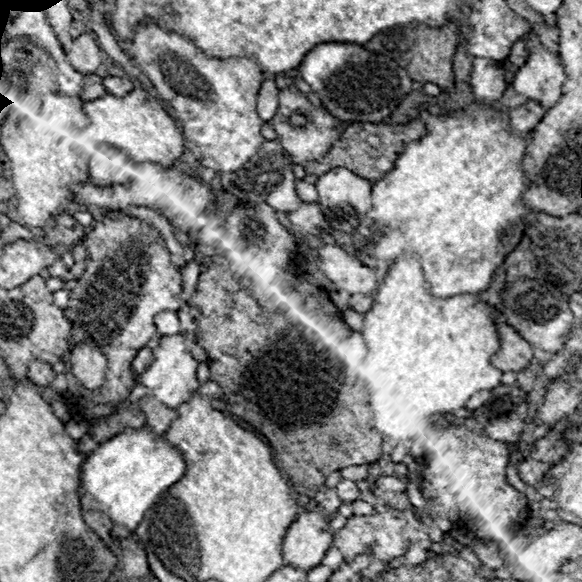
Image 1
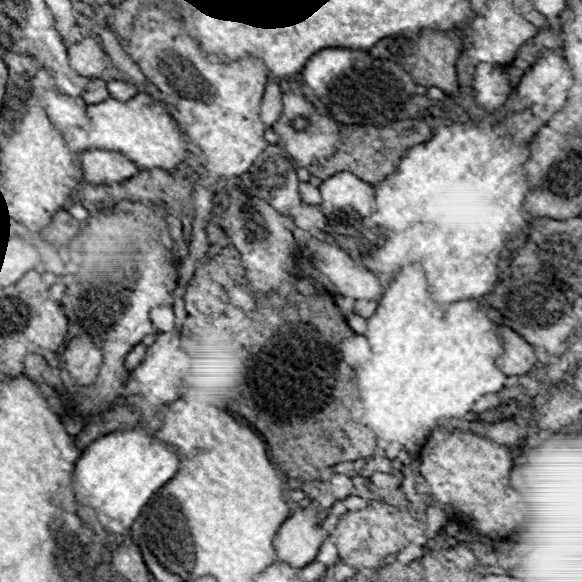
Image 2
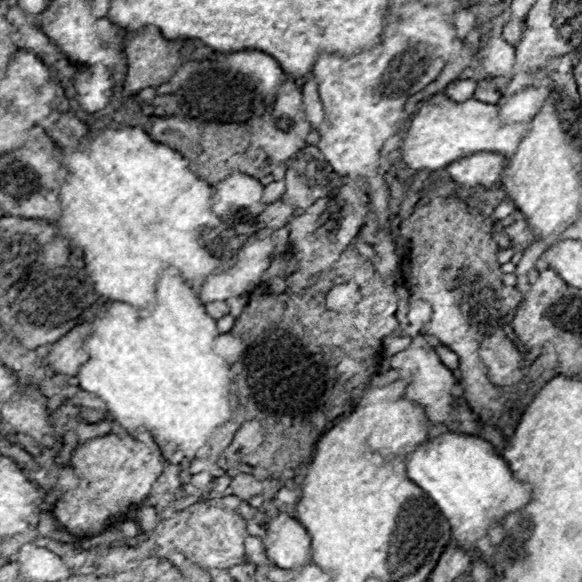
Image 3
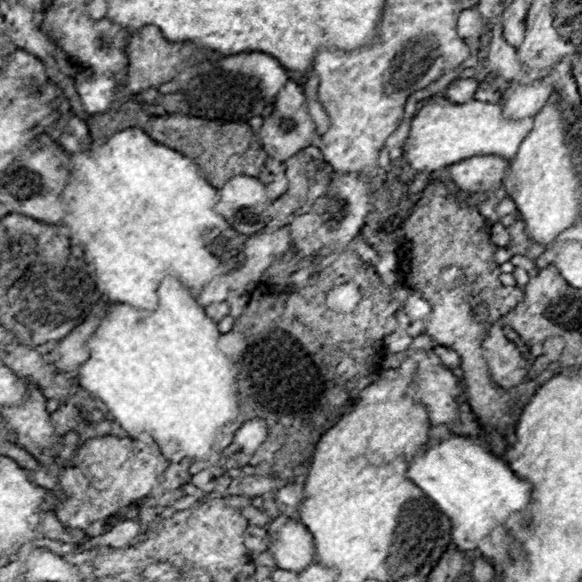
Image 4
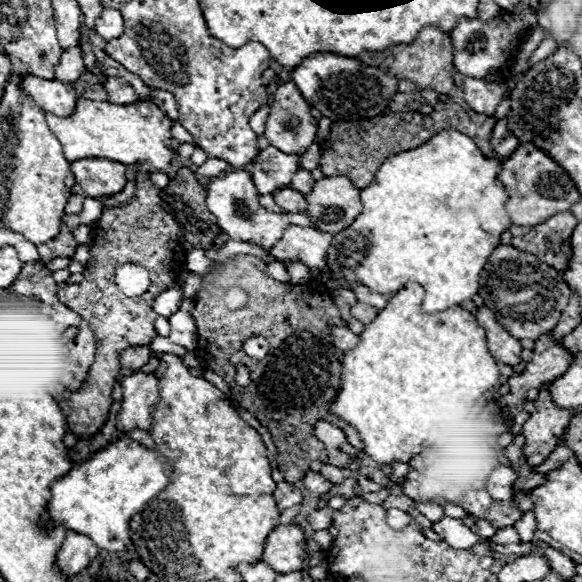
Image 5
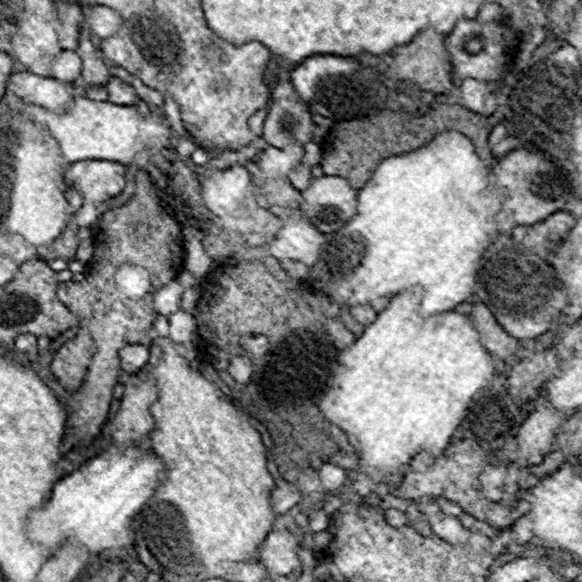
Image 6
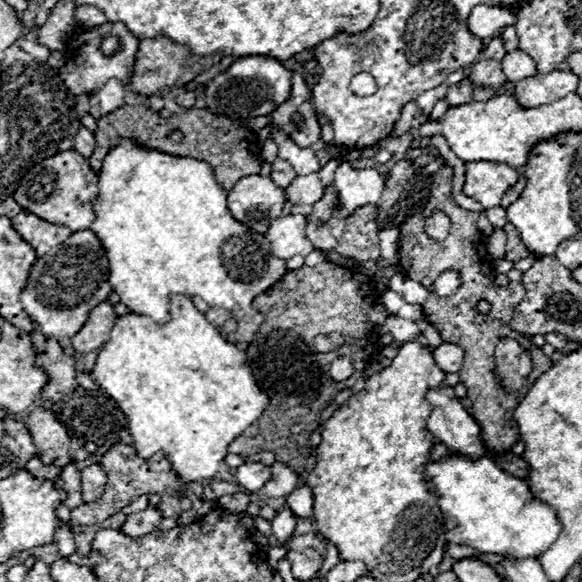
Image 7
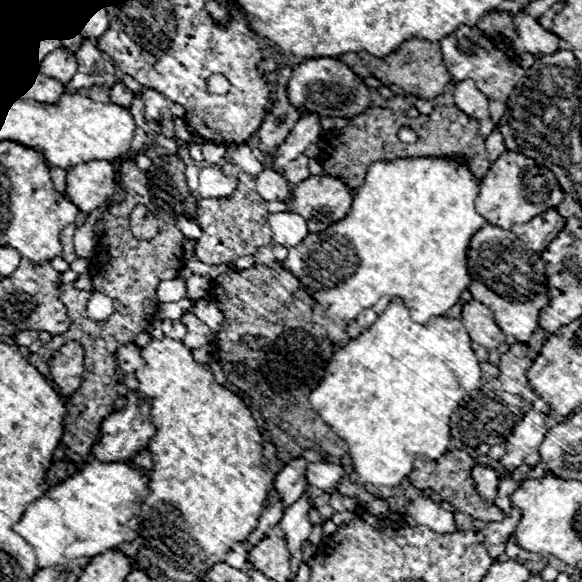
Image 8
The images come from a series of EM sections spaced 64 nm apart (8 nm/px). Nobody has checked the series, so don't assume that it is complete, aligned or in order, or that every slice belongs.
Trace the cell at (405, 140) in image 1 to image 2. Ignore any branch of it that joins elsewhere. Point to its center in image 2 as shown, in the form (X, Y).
(373, 152)

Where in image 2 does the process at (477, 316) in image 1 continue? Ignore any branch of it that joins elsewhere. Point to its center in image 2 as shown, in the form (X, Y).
(430, 362)

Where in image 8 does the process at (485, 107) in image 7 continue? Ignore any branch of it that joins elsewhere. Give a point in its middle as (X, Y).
(77, 131)

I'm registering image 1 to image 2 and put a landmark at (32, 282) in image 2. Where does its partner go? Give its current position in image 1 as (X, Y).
(37, 286)

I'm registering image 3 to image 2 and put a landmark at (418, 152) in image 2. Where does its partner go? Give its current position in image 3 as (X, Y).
(163, 152)

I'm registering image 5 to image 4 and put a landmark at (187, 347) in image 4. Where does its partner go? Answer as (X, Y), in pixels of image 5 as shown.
(394, 347)

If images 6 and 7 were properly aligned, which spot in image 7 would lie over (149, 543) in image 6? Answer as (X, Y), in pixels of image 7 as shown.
(432, 543)

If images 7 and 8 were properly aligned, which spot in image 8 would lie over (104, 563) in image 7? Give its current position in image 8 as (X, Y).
(477, 563)

